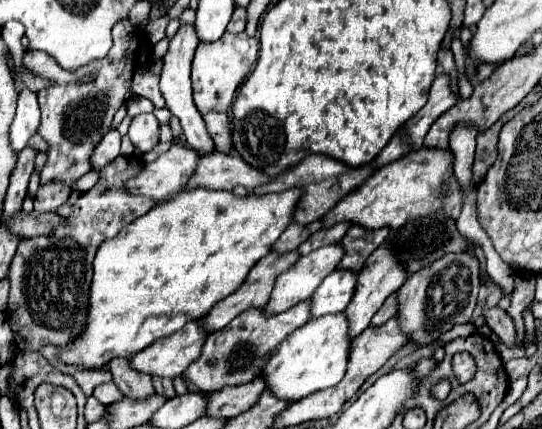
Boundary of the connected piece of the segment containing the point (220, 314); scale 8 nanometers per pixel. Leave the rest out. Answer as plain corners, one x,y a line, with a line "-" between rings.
287,252
287,254
267,254
263,256
247,274
247,278
243,280
243,284
239,286
239,290
235,290
235,294
231,294
231,298
223,298
223,302
219,302
215,308
211,308
211,314
207,314
207,318
201,320
203,330
207,330
207,334
213,334
217,330
223,330
223,326
227,326
227,322
231,322
235,316
239,316
241,312
249,310
249,308
263,308
267,298
271,296
275,278
279,272
289,270
291,264
295,264
295,260
299,258
297,252

